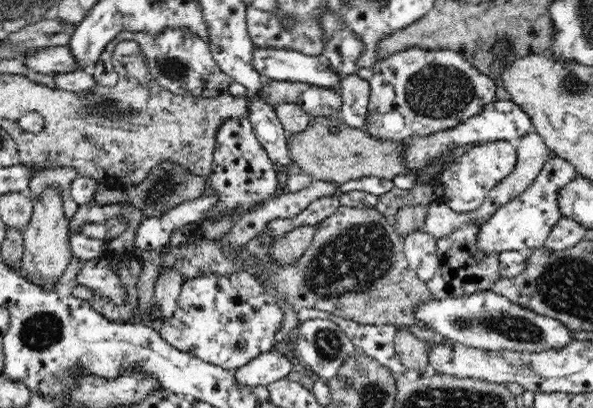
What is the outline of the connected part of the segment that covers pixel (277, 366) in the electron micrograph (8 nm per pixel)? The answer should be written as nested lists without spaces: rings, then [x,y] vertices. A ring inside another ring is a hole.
[[[271,350],[237,368],[233,375],[239,384],[256,388],[256,386],[267,386],[271,382],[287,378],[291,370],[292,363],[282,353]]]

